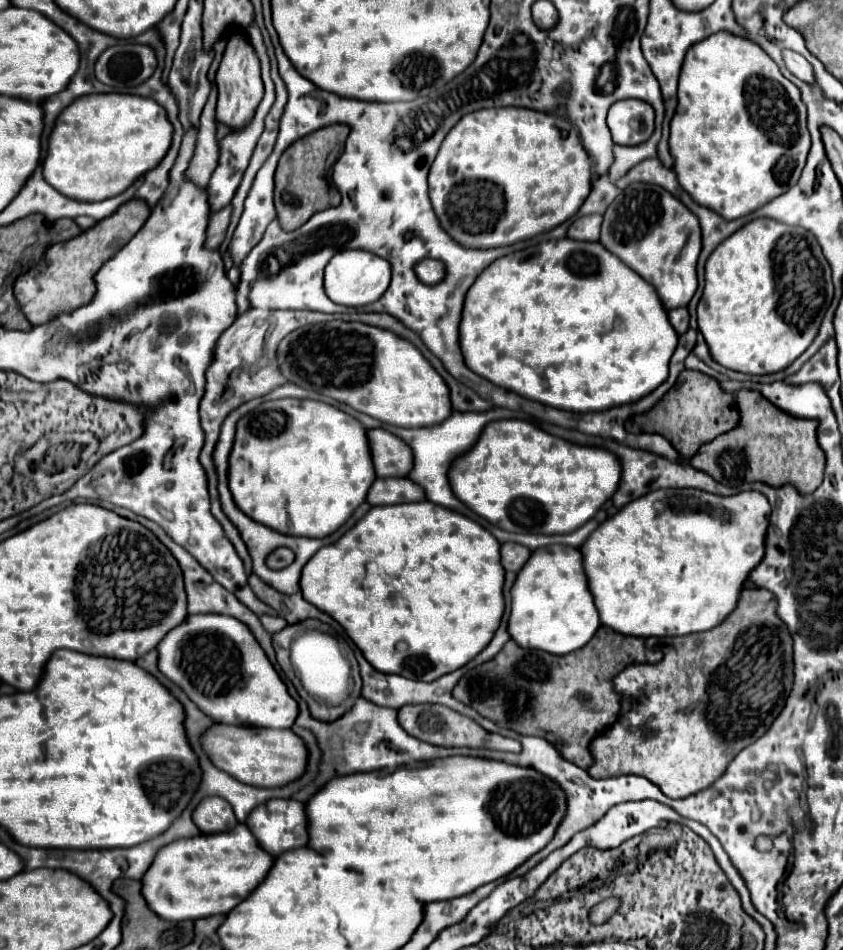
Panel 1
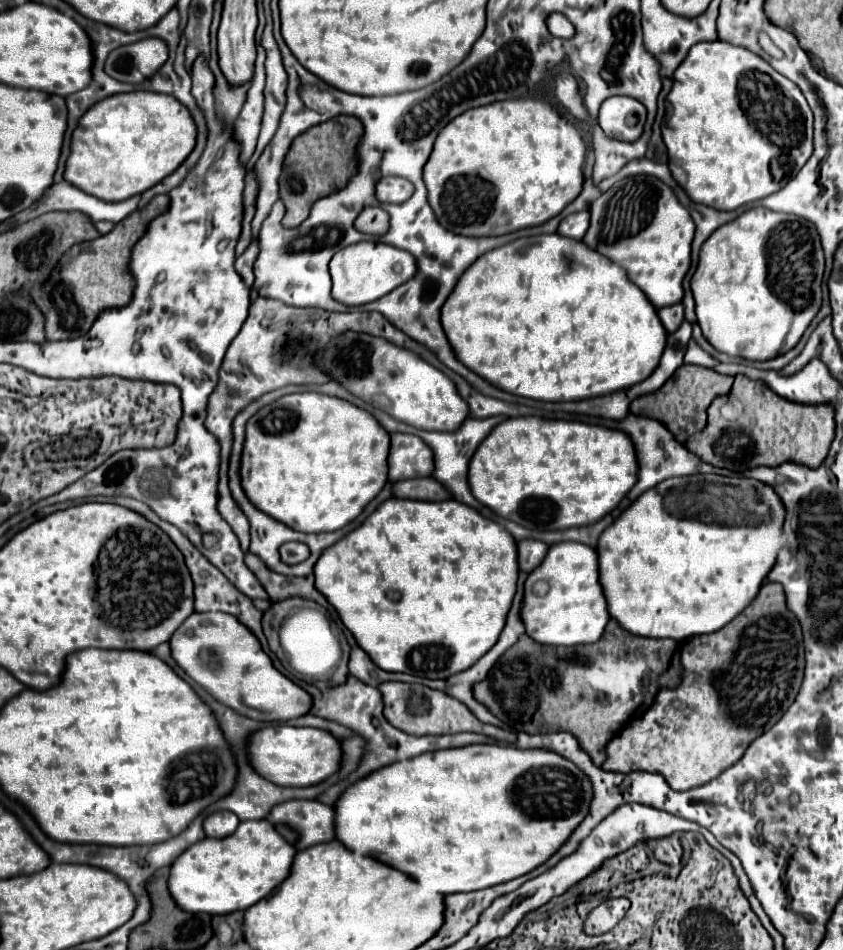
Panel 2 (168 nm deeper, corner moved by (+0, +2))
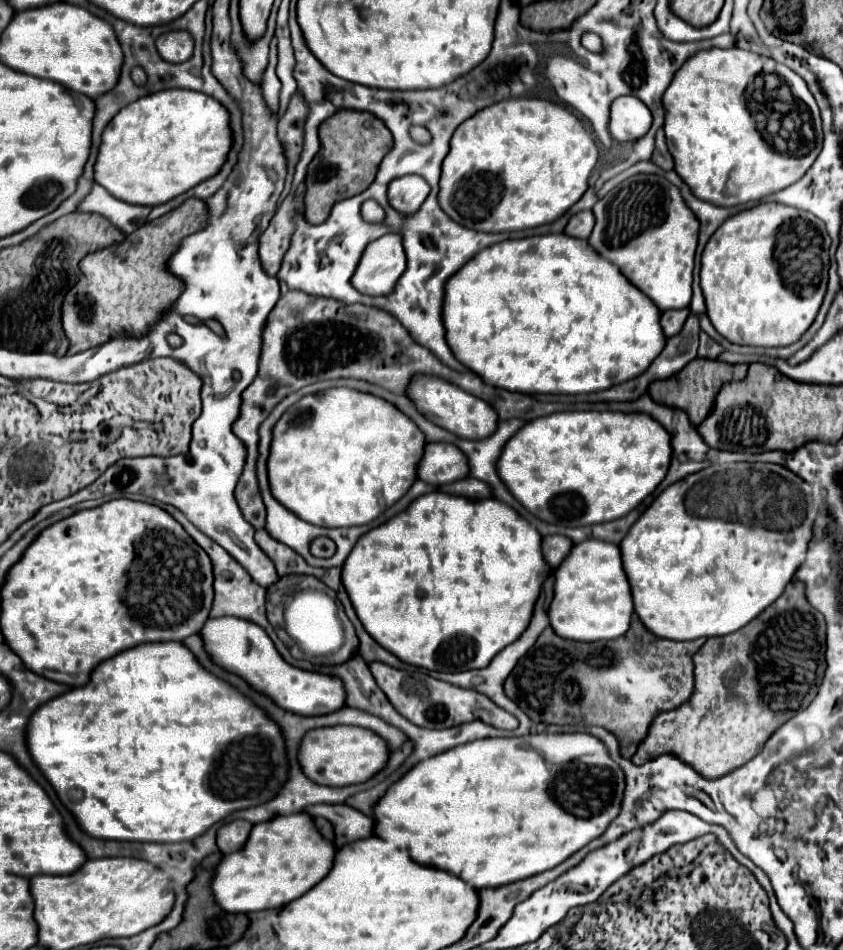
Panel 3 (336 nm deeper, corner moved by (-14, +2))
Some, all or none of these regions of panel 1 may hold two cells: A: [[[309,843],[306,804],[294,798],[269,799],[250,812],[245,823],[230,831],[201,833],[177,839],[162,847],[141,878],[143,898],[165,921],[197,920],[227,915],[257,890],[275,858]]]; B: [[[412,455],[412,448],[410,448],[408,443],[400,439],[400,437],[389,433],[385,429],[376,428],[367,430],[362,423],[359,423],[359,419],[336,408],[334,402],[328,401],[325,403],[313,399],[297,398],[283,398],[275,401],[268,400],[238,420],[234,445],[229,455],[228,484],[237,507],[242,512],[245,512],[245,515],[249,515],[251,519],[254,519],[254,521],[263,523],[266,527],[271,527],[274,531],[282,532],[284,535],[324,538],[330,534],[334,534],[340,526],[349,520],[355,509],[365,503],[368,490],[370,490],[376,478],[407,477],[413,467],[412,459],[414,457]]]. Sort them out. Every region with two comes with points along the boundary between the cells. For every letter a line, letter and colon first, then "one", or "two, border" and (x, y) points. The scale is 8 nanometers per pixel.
A: two, border (245, 823), (257, 842), (275, 857)
B: two, border (367, 430), (366, 436), (377, 477)

